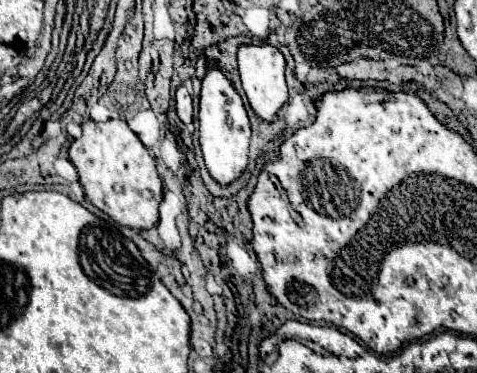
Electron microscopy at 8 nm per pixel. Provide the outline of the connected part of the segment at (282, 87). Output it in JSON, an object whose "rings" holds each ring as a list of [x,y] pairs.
{"rings":[[[243,44],[239,48],[237,54],[237,62],[239,62],[239,76],[241,76],[241,84],[245,90],[245,96],[249,100],[249,106],[253,108],[255,116],[263,122],[275,122],[277,120],[277,112],[281,110],[281,106],[287,102],[287,84],[285,84],[285,58],[283,54],[269,46],[269,44]]]}

